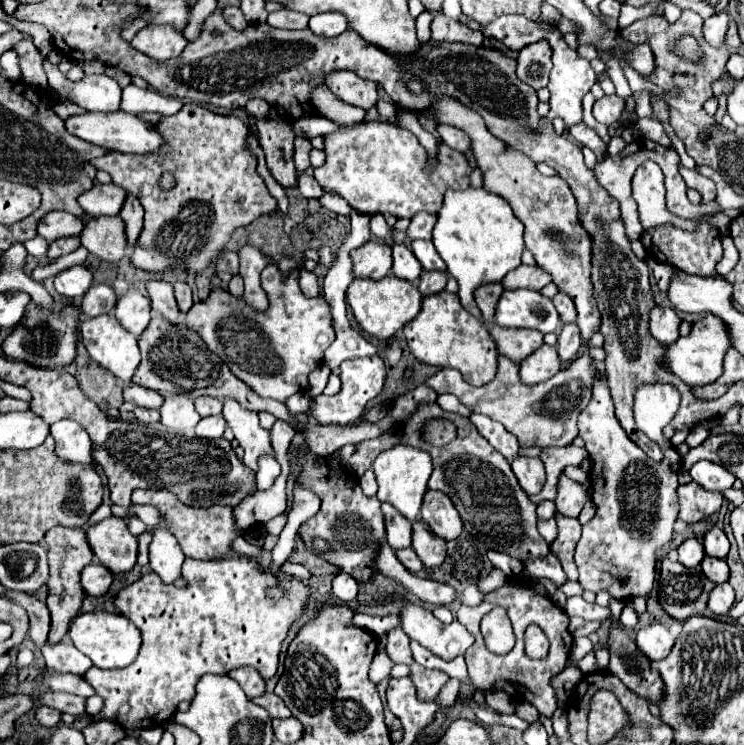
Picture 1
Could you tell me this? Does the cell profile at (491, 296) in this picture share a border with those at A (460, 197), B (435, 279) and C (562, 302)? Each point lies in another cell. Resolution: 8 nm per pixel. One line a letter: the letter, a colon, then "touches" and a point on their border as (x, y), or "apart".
A: touches (474, 296)
B: apart
C: apart

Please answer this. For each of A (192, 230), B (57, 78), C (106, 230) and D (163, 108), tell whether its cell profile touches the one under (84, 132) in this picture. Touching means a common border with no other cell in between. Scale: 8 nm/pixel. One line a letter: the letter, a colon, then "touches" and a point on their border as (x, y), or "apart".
A: touches (143, 153)
B: touches (103, 111)
C: apart
D: touches (128, 112)

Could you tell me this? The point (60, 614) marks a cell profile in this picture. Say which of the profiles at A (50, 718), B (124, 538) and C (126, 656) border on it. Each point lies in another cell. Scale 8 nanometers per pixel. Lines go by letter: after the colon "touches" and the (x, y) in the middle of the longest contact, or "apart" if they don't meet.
A: apart
B: touches (88, 544)
C: touches (71, 623)

